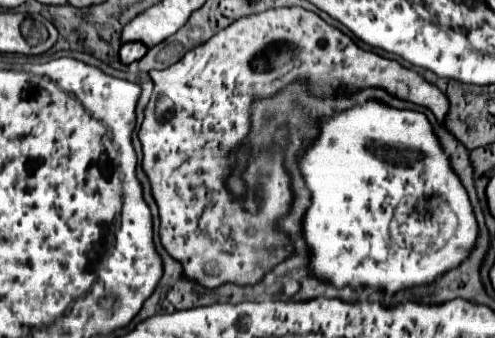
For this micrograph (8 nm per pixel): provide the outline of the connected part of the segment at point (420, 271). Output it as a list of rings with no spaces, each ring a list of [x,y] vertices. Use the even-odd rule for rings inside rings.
[[[376,100],[366,102],[360,108],[330,116],[326,120],[324,130],[320,131],[300,160],[300,170],[312,198],[312,204],[303,219],[302,230],[305,241],[312,250],[310,270],[316,278],[330,282],[336,288],[352,284],[396,292],[402,288],[434,282],[434,278],[446,274],[446,270],[452,270],[454,266],[458,266],[458,262],[462,262],[462,258],[466,258],[466,254],[470,254],[478,236],[470,200],[458,176],[452,172],[436,134],[430,128],[432,126],[424,114],[412,110],[394,110]],[[404,196],[438,196],[456,214],[458,222],[454,234],[444,242],[442,248],[420,254],[400,248],[392,242],[390,223],[396,206]]]

